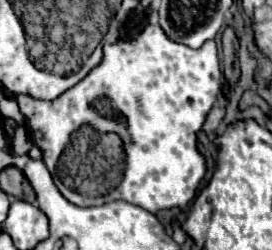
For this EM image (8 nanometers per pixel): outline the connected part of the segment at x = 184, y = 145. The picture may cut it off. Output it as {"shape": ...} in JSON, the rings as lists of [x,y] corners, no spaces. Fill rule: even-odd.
{"shape":[[[149,24],[137,38],[133,40],[117,40],[113,44],[103,46],[103,58],[101,62],[73,88],[63,92],[55,100],[39,100],[31,98],[25,94],[17,96],[19,108],[23,110],[27,118],[27,128],[31,132],[33,144],[37,144],[43,152],[43,162],[47,164],[55,186],[59,192],[75,206],[99,206],[111,200],[125,200],[135,206],[145,208],[147,212],[155,214],[159,210],[167,208],[185,208],[193,196],[197,194],[197,188],[201,180],[205,178],[207,166],[205,158],[197,150],[197,132],[201,130],[207,112],[217,100],[217,94],[221,90],[221,66],[219,66],[219,56],[217,56],[217,46],[215,42],[205,42],[199,50],[191,50],[189,46],[171,42],[163,30],[159,30],[159,24]],[[97,98],[109,98],[113,108],[119,110],[125,116],[123,122],[123,152],[125,152],[125,170],[121,182],[115,186],[109,184],[79,184],[77,180],[61,180],[57,176],[57,160],[63,152],[63,148],[69,142],[69,136],[83,124],[87,122],[89,114],[89,102]]]}

